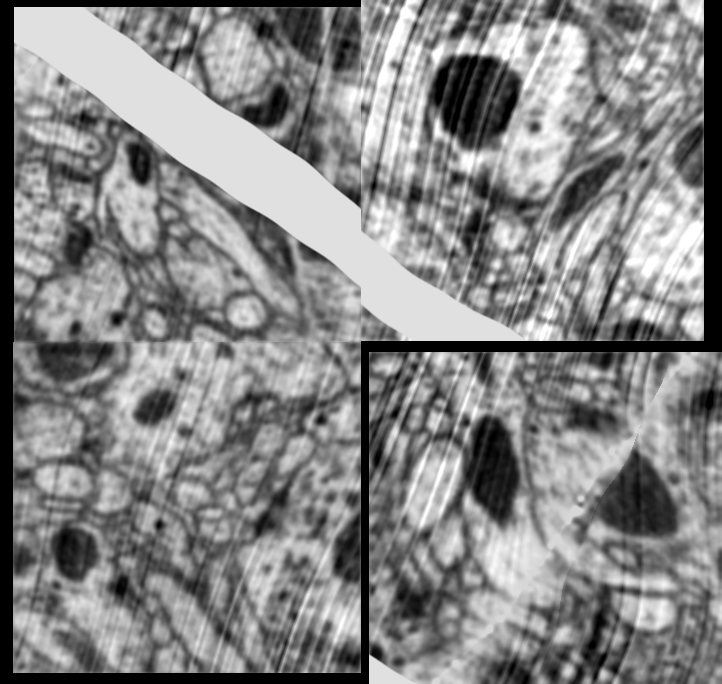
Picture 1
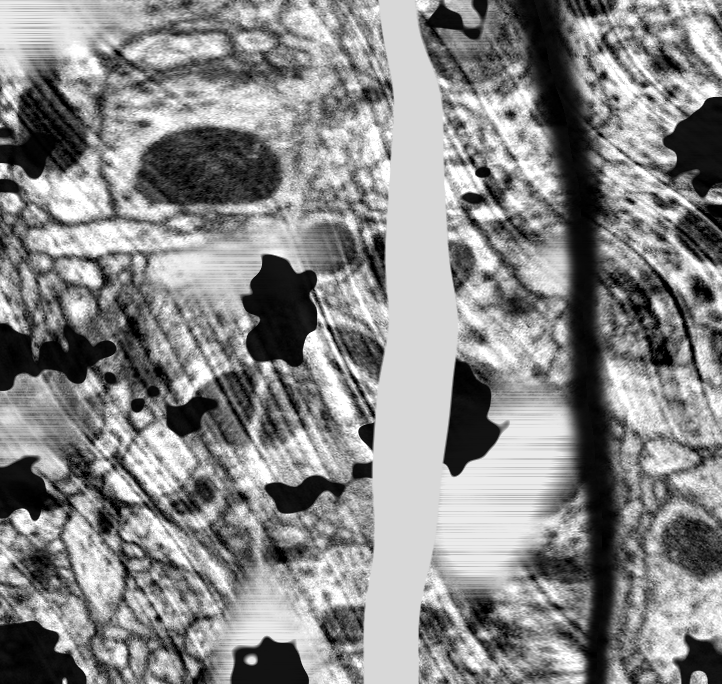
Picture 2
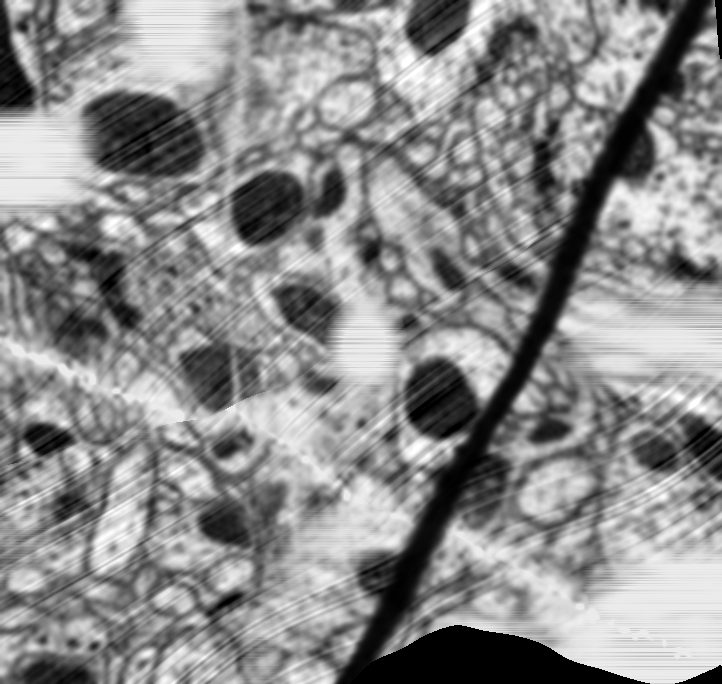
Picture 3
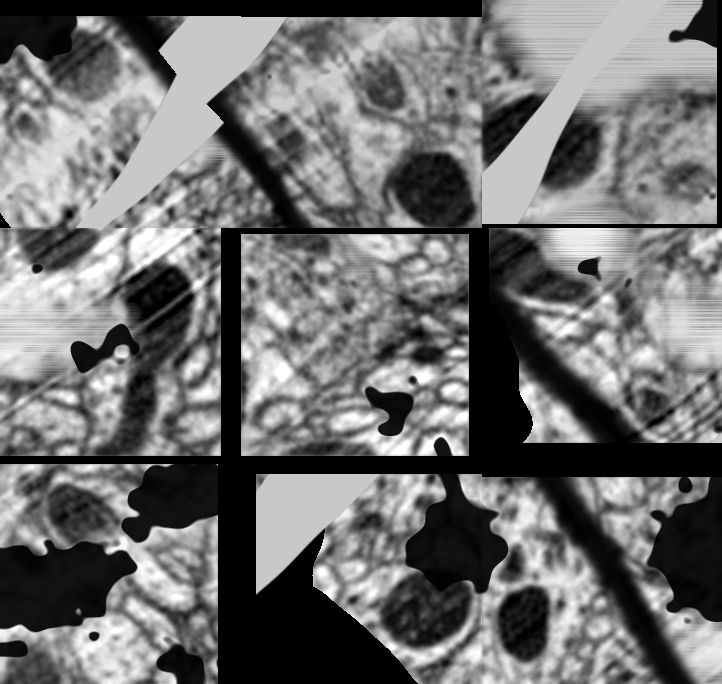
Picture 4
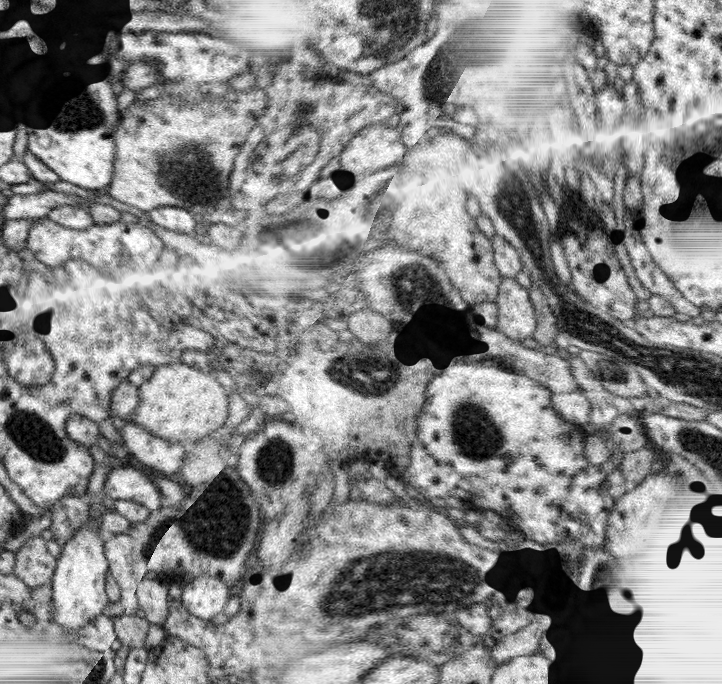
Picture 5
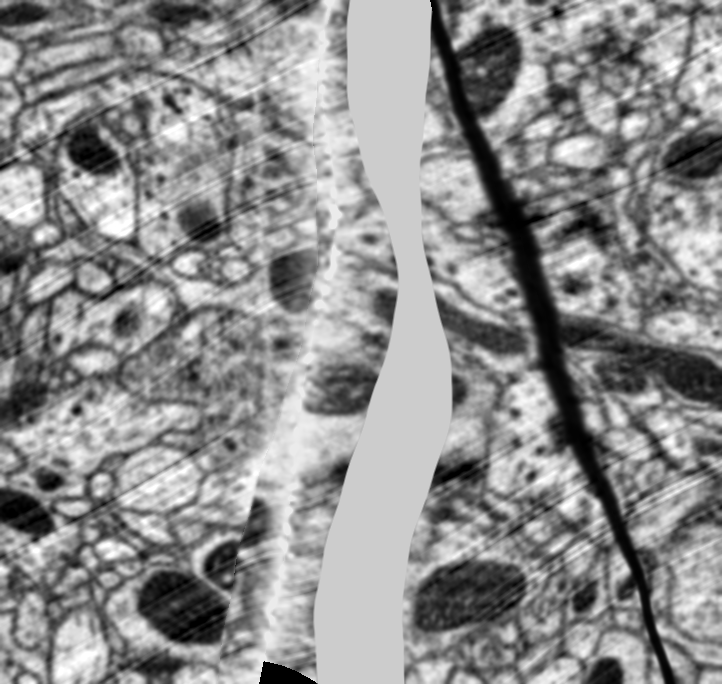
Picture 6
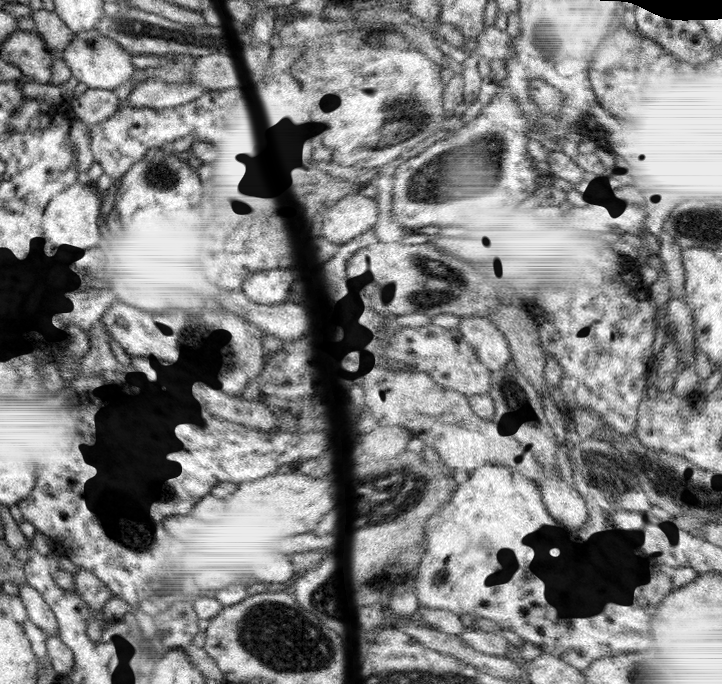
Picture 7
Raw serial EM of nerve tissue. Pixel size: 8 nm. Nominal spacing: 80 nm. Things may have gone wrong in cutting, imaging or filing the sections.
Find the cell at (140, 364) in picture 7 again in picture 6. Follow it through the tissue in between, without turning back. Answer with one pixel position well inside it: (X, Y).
(90, 363)

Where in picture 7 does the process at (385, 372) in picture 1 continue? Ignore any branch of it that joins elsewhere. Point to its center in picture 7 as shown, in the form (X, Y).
(96, 62)

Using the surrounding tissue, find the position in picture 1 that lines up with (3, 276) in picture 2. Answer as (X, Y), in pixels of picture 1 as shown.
(416, 645)

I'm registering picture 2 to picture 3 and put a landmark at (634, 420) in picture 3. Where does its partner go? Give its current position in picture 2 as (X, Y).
(671, 513)

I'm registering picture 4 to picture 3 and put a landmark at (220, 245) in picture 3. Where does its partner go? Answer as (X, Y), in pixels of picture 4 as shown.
(265, 360)

